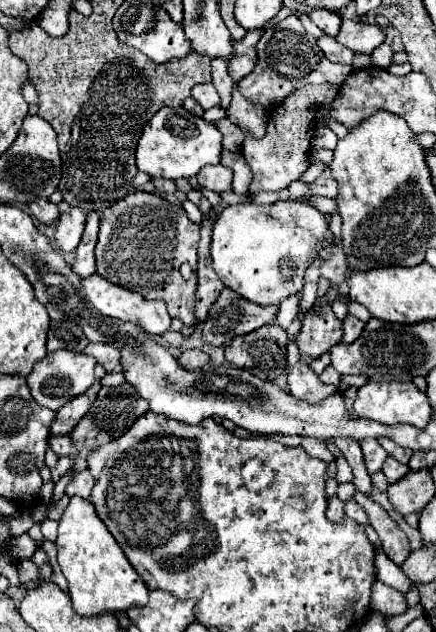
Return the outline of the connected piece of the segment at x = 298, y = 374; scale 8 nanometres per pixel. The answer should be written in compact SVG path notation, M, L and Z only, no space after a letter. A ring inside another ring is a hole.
M300 361L288 373L288 387L294 397L298 397L310 405L318 405L326 397L330 397L338 391L336 385L324 385L318 379L318 375L308 365L304 365Z

